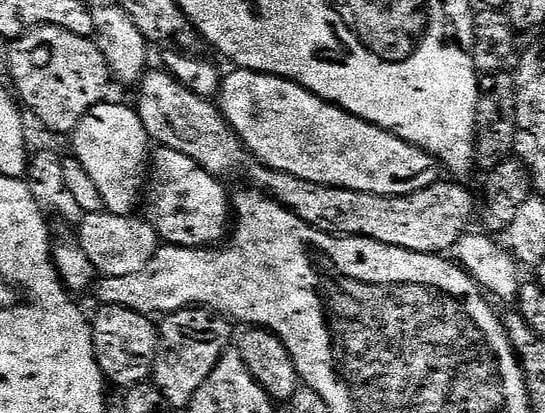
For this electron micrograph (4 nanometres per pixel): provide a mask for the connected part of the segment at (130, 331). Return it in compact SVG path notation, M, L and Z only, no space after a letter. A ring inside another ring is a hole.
M105 304L98 310L96 318L94 316L92 320L92 341L95 344L96 361L105 379L121 390L147 383L152 377L159 348L159 327L155 321L147 313L126 310L122 306Z

